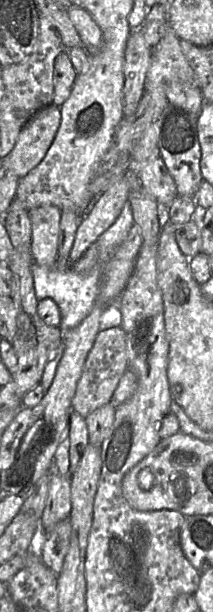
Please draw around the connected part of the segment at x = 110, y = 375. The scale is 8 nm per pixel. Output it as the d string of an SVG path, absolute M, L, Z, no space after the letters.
M121 327L99 331L87 355L82 374L77 382L75 394L72 399L73 410L86 418L96 409L108 404L128 366L125 331Z

